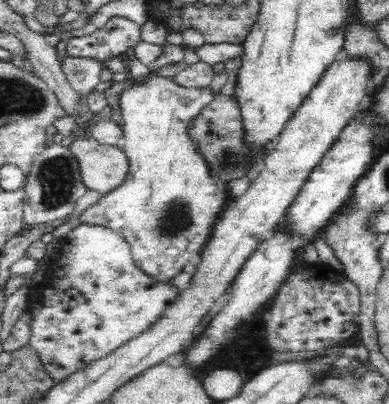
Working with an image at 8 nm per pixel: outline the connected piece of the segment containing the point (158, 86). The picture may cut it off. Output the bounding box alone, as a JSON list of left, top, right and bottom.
[52,71,225,284]

